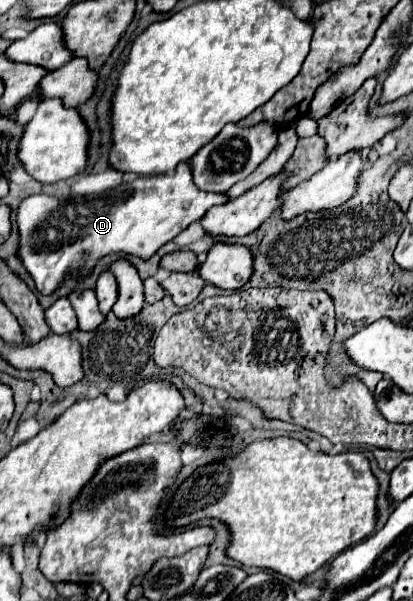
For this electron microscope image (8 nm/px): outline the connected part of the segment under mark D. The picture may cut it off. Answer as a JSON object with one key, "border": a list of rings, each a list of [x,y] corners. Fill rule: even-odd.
{"border":[[[190,159],[180,163],[172,173],[164,173],[164,177],[138,177],[98,195],[76,195],[70,199],[30,195],[18,207],[18,253],[36,281],[36,289],[48,295],[58,287],[70,267],[88,273],[98,257],[112,251],[148,259],[158,247],[172,241],[190,223],[204,217],[210,207],[226,201],[226,193],[196,189]]]}

